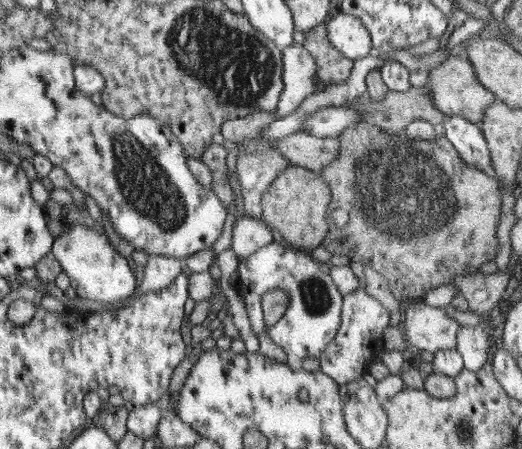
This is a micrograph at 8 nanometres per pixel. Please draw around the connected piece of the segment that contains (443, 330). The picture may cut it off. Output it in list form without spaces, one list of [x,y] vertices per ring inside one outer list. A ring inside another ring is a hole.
[[[419,301],[403,312],[401,327],[416,352],[428,350],[435,353],[437,350],[456,348],[461,325],[446,315],[442,307]]]

